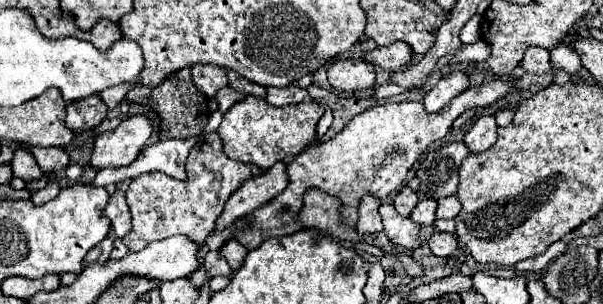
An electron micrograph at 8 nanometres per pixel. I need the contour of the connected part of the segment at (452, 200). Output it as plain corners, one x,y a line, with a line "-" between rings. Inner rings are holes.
456,195
452,197
442,197
438,201
438,209
436,209
436,219
454,219
462,209
462,203

